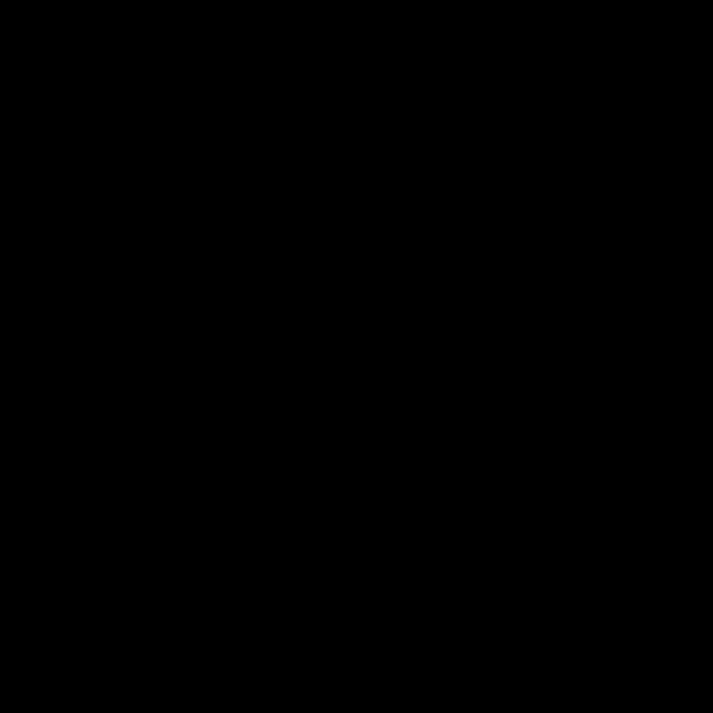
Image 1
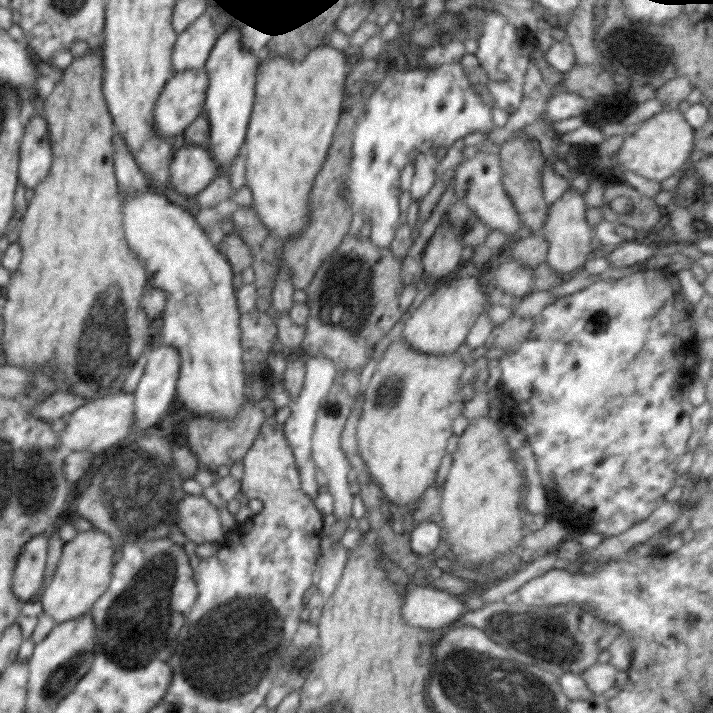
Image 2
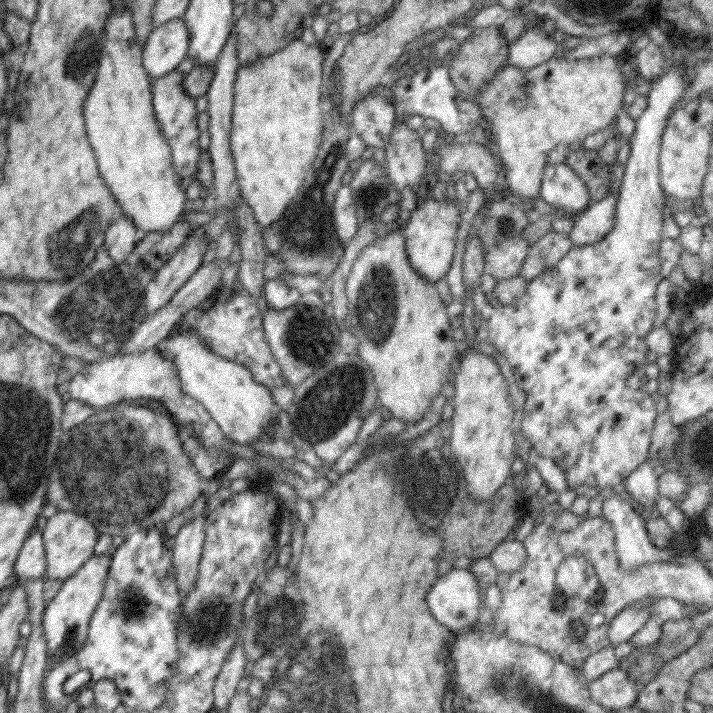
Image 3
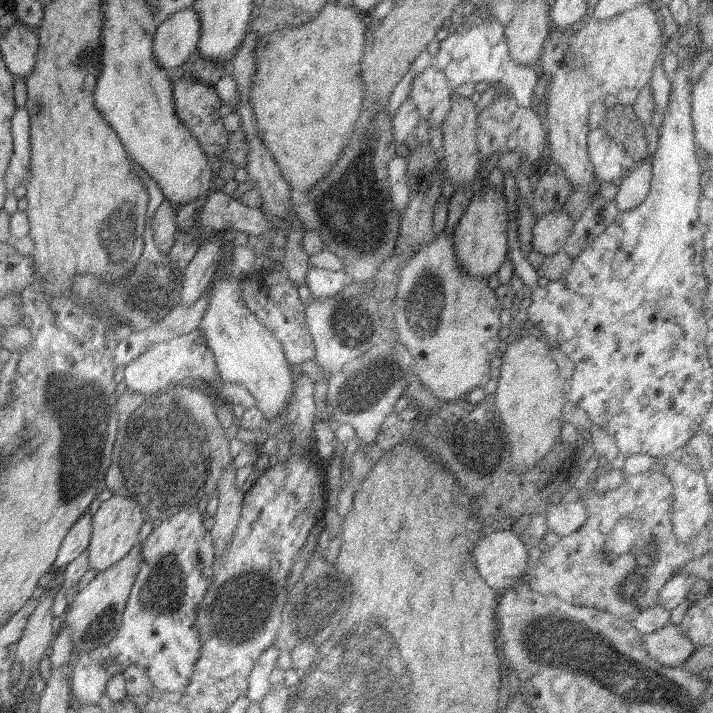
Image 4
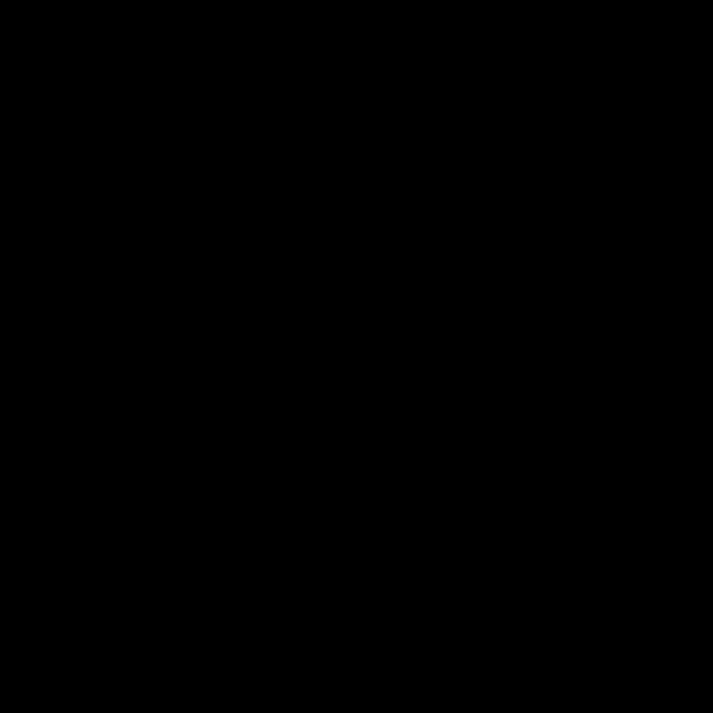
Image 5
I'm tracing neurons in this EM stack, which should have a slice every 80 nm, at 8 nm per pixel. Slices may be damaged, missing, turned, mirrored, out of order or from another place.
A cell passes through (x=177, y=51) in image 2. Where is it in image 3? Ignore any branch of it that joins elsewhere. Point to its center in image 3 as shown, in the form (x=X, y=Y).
(x=172, y=4)

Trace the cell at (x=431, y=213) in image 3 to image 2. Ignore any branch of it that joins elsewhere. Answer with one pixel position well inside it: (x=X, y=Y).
(x=440, y=324)

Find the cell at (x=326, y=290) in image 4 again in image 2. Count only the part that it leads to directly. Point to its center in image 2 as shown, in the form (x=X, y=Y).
(x=320, y=372)

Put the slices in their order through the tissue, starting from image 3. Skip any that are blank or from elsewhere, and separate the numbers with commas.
3, 4, 2

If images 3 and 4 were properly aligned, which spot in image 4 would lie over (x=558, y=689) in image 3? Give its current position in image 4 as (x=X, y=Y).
(x=615, y=647)

